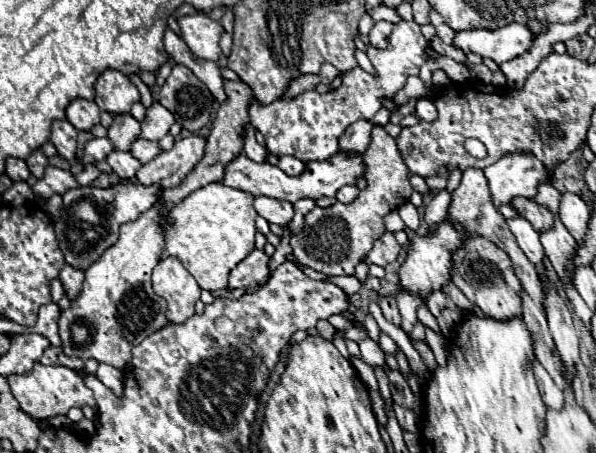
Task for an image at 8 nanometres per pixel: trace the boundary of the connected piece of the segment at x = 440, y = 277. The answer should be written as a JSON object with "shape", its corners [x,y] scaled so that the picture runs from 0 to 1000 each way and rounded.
{"shape":[[[747,483],[733,514],[723,523],[723,519],[713,519],[713,523],[700,523],[693,510],[683,514],[686,519],[686,536],[690,536],[690,550],[686,550],[686,563],[680,572],[680,581],[673,585],[673,603],[669,603],[669,616],[673,616],[673,634],[680,642],[700,642],[706,656],[716,656],[723,642],[737,638],[740,629],[753,625],[753,598],[757,598],[757,554],[767,550],[780,519],[770,514],[767,506],[760,506],[760,497]]]}

